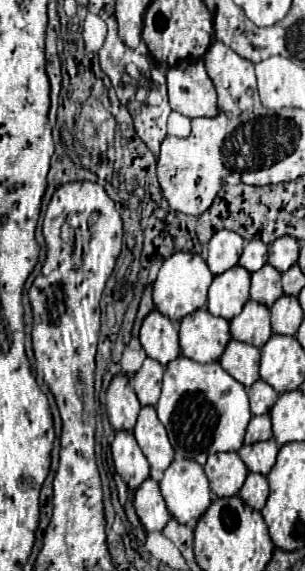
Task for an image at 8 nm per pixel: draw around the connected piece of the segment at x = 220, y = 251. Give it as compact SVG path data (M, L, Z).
M218 230L208 242L208 256L206 256L212 274L222 274L224 270L236 266L242 248L244 240L240 234L236 234L234 230Z

